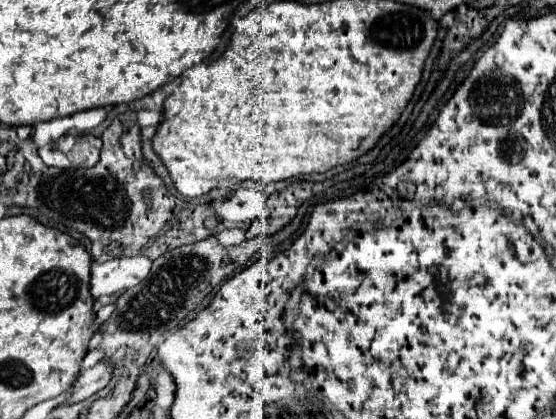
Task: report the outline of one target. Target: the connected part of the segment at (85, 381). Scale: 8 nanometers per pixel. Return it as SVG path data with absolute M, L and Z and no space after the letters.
M100 361L96 367L86 369L84 373L80 373L80 377L76 379L76 383L72 387L72 397L66 403L84 401L86 397L104 389L108 385L108 381L112 379L112 367L114 365L110 361Z

